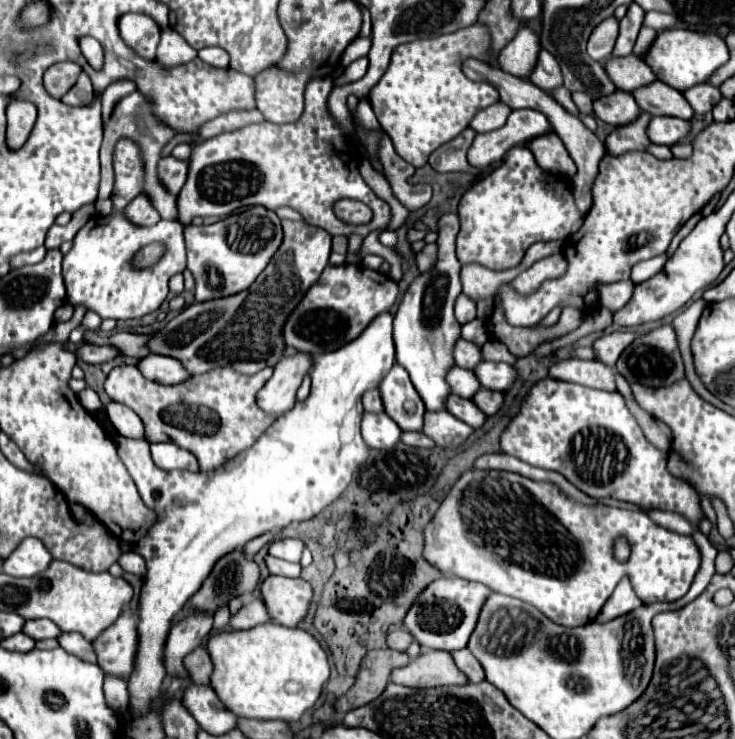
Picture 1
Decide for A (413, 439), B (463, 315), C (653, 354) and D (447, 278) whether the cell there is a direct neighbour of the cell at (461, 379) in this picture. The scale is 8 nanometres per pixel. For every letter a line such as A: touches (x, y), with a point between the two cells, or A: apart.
A: apart
B: apart
C: apart
D: touches (448, 379)

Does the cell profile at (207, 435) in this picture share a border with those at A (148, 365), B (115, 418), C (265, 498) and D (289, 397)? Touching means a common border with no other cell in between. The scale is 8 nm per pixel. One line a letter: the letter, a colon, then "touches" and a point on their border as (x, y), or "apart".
A: touches (158, 382)
B: touches (133, 412)
C: touches (239, 453)
D: touches (257, 393)

